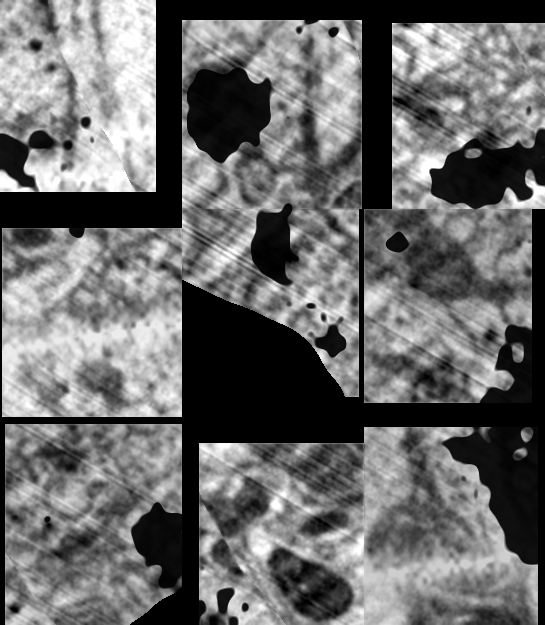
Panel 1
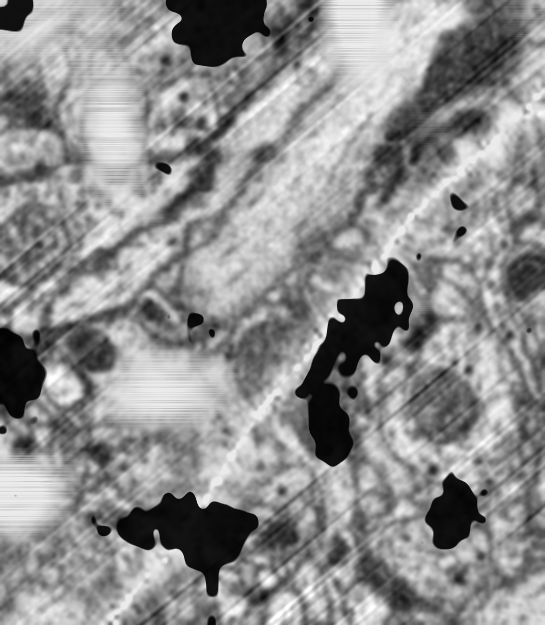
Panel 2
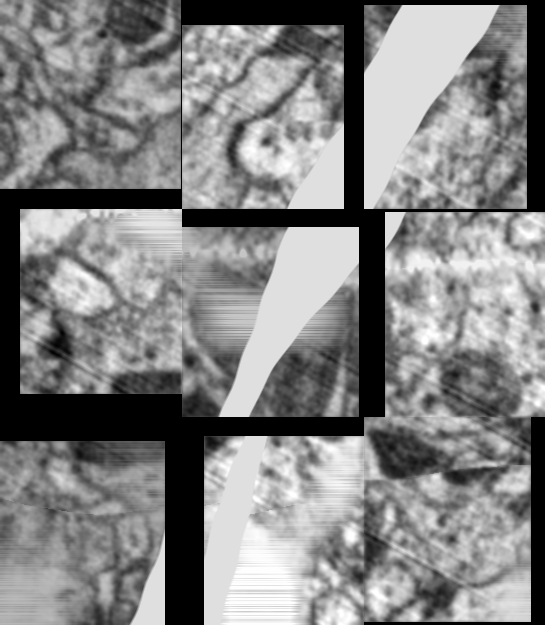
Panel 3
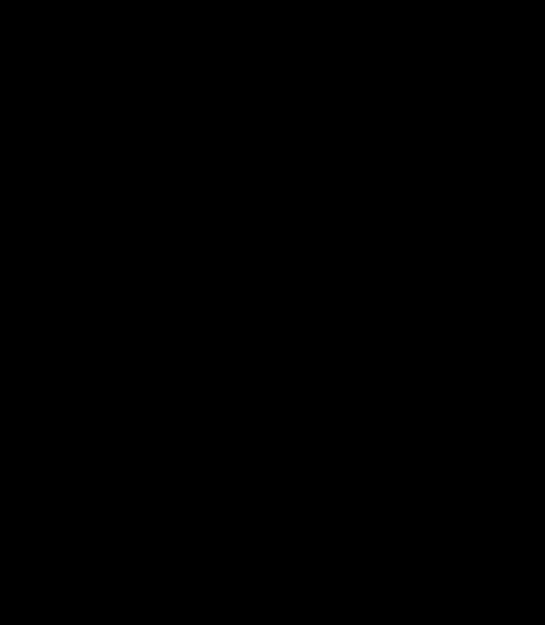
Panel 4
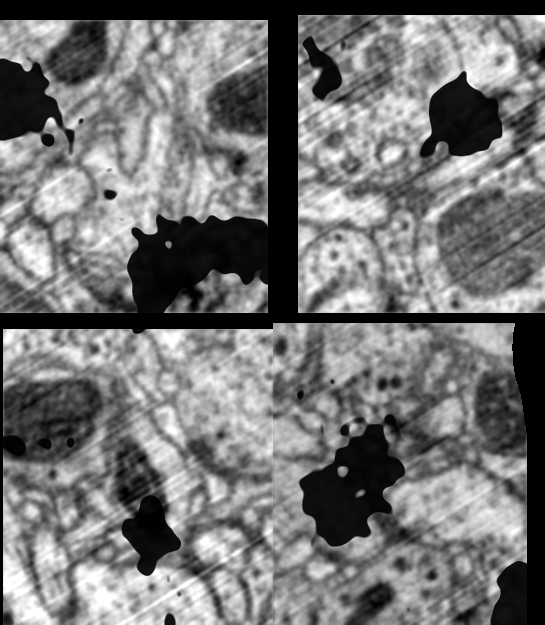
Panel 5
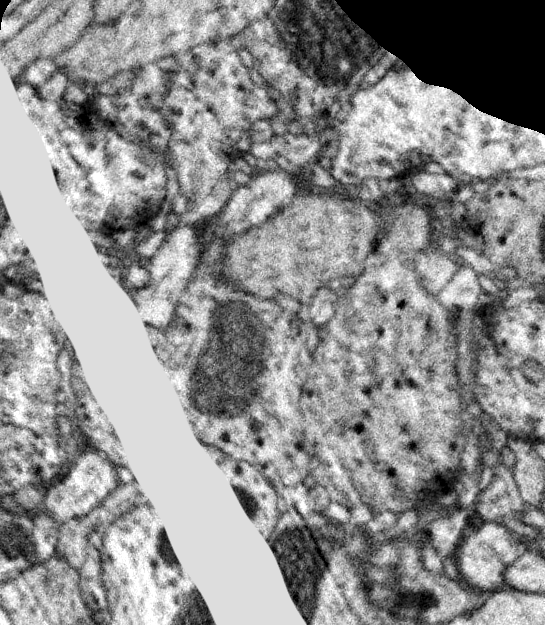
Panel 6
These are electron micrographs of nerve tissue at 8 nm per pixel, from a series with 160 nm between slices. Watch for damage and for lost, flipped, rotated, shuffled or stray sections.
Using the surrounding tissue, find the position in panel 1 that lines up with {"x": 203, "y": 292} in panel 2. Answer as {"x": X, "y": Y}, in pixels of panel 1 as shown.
{"x": 225, "y": 468}

